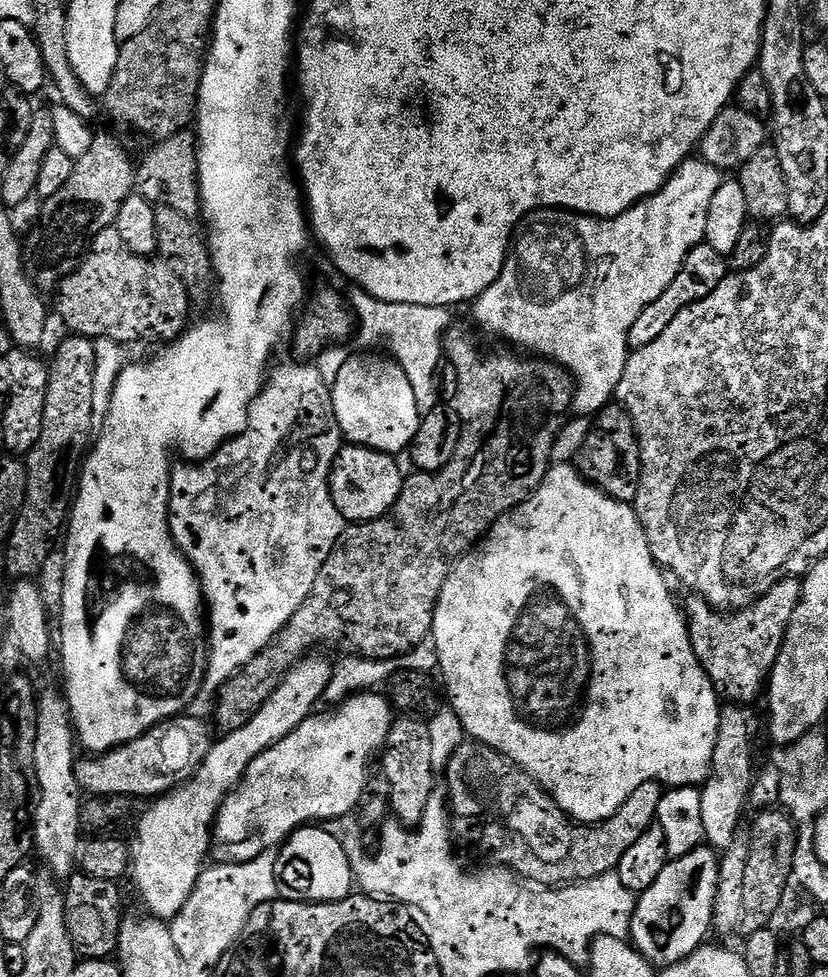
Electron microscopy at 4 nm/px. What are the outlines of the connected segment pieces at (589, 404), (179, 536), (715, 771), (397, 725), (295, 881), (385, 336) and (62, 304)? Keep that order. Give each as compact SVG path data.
M689 158L683 164L679 164L673 172L672 177L667 180L662 187L652 196L647 196L645 200L639 200L630 210L626 210L617 216L583 216L581 212L565 212L559 208L542 208L535 212L529 212L524 217L522 223L515 229L514 239L508 249L508 257L504 259L502 274L488 287L481 296L477 296L471 305L472 316L476 319L475 327L485 332L488 336L493 336L496 340L505 340L505 345L516 350L523 350L537 358L553 360L555 364L560 364L567 368L574 381L574 395L572 398L572 412L578 416L595 417L597 412L609 407L613 403L618 382L622 382L622 374L626 370L626 362L630 355L628 346L628 335L630 326L638 322L638 317L650 302L658 302L662 294L666 294L666 286L678 278L678 270L682 270L682 262L686 260L686 254L694 246L705 243L706 218L710 214L710 201L714 194L718 194L718 186L722 183L721 169L710 166L706 161L699 158Z
M332 345L321 352L315 362L296 362L300 364L284 364L281 368L273 367L267 377L265 386L254 398L254 402L248 411L248 425L244 427L240 435L233 440L227 440L212 456L206 460L196 463L184 462L173 467L170 477L170 515L168 517L168 528L172 532L172 540L189 564L192 565L197 580L200 581L200 595L206 608L206 639L208 641L208 666L204 672L203 684L198 694L188 705L187 715L202 718L204 708L208 709L215 703L215 698L224 683L239 670L243 664L250 662L260 651L271 644L275 636L281 632L294 618L298 606L306 602L310 590L314 586L314 578L318 578L318 570L330 558L330 550L338 542L343 534L346 521L343 514L336 509L332 501L332 495L328 489L328 476L332 472L332 463L342 447L342 433L332 405L331 386L338 380L339 371L346 366L346 362L352 355L347 345Z
M728 706L720 713L718 742L714 746L712 770L700 788L702 798L702 826L704 839L711 847L725 850L734 842L734 834L742 826L744 807L749 807L754 779L752 764L752 732L748 720L736 706Z
M416 714L397 715L384 739L378 763L384 768L390 782L388 803L391 815L405 826L419 825L430 798L437 791L432 775L438 772L438 766L434 762L434 745L430 742L428 720Z
M305 826L296 829L284 841L276 857L276 891L281 900L298 900L301 904L329 904L335 900L345 900L353 895L354 877L352 875L353 861L348 860L348 852L340 845L336 836L323 832L320 826Z
M356 288L356 289L353 289L352 291L354 291L354 292L351 295L349 294L348 301L349 301L349 305L353 309L353 313L355 314L355 317L356 317L356 320L358 323L358 336L359 336L359 332L360 332L360 338L366 344L372 344L374 342L380 342L382 340L384 340L386 342L389 350L391 351L391 352L389 352L391 354L391 357L396 361L396 363L398 363L400 366L402 366L402 368L404 370L406 370L406 374L410 378L410 386L412 386L414 389L414 396L416 398L416 401L418 402L418 408L420 410L421 415L424 415L424 414L428 413L430 410L436 408L439 405L440 399L439 399L439 395L438 395L436 388L434 388L434 370L436 369L436 366L438 366L438 362L444 358L444 355L443 355L444 335L451 327L453 320L454 320L454 318L453 317L451 318L451 316L450 316L450 315L452 315L451 311L444 307L422 306L421 304L418 304L418 303L386 302L385 300L374 298L373 295L369 294L367 291L365 291L364 289L361 289L361 288Z
M114 226L103 228L92 239L90 247L76 265L76 269L65 280L60 281L54 295L56 295L55 315L56 312L60 315L61 322L68 327L67 331L78 336L86 336L93 342L115 340L121 346L136 344L139 340L171 342L179 340L190 324L188 321L190 297L178 274L174 274L174 270L170 270L170 266L166 266L158 258L134 254L126 246L126 242L122 242Z

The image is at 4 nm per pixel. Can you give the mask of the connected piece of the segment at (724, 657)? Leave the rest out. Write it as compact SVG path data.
M787 576L785 580L779 580L765 596L753 602L750 608L725 614L721 609L711 608L703 598L692 598L688 608L686 604L688 637L694 654L725 701L745 706L759 696L761 699L786 638L790 618L794 618L794 610L798 610L801 594L801 581L797 577Z

